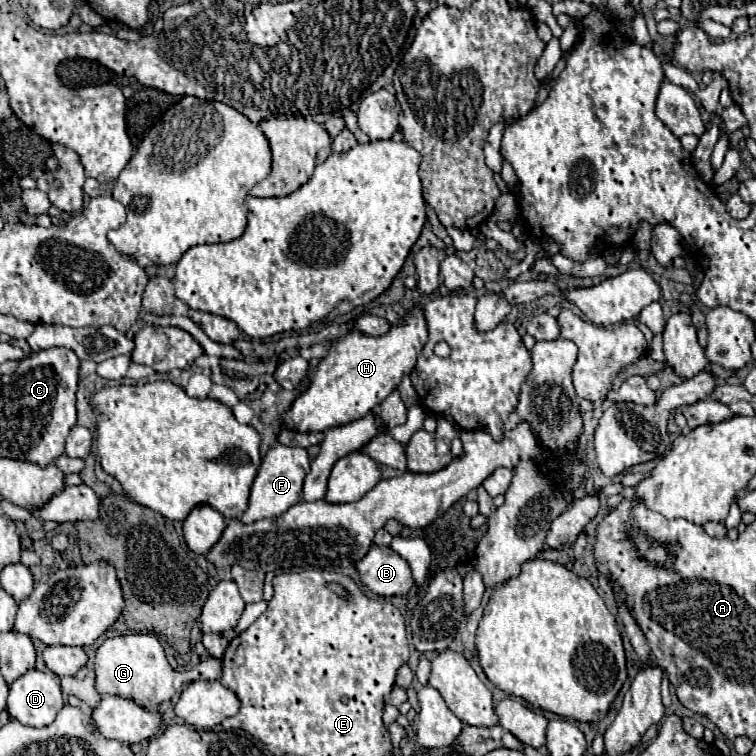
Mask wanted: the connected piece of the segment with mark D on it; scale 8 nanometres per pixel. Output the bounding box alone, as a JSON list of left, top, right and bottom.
[8,669,64,727]

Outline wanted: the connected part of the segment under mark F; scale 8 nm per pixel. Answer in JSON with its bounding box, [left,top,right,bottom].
[240,443,310,525]

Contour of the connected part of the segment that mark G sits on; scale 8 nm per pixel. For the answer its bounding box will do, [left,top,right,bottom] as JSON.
[94,633,186,709]

